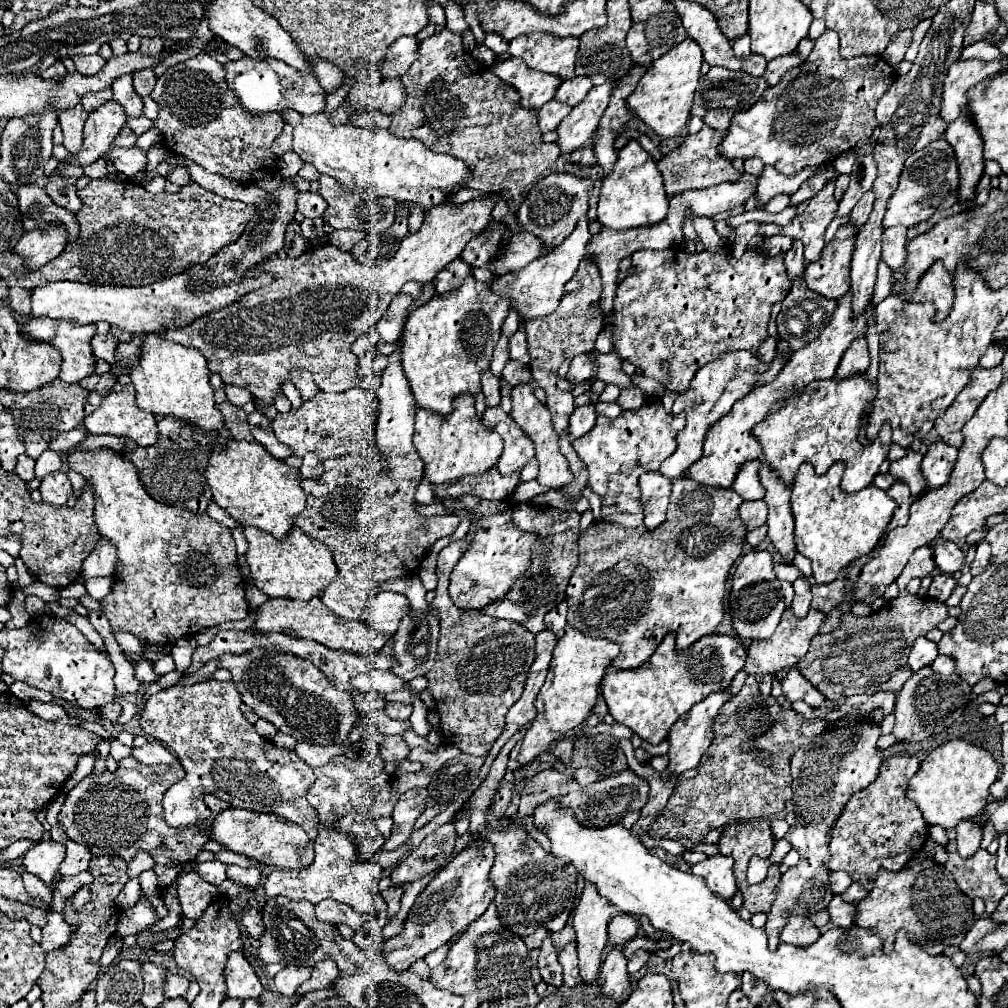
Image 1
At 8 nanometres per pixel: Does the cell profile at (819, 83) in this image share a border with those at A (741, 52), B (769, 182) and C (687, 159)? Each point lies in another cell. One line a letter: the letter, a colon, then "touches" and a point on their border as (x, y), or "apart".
A: apart
B: touches (797, 171)
C: touches (718, 152)

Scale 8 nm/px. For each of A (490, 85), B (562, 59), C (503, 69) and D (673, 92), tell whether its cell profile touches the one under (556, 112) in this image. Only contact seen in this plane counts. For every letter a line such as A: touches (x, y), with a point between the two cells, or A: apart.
A: touches (537, 123)
B: apart
C: touches (545, 103)
D: apart

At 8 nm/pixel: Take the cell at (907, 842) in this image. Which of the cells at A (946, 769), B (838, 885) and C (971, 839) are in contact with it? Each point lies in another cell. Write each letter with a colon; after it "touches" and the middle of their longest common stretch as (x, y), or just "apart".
A: touches (912, 800)
B: touches (845, 872)
C: apart

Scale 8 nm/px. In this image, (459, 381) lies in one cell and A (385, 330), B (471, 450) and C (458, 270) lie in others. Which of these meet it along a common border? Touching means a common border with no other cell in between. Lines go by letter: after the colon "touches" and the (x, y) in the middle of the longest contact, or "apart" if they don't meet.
A: touches (403, 327)
B: touches (452, 405)
C: touches (456, 288)

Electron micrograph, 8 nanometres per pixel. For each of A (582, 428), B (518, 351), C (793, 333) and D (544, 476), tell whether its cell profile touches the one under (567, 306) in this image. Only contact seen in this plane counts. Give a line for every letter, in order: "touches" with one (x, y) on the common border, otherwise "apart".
A: touches (569, 418)
B: touches (527, 344)
C: apart
D: touches (550, 418)

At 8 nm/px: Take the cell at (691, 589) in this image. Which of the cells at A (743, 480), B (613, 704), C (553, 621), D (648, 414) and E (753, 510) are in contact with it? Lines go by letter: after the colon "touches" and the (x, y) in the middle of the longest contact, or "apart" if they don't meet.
A: touches (737, 493)
B: touches (657, 647)
C: touches (566, 611)
D: touches (617, 523)
E: touches (740, 518)

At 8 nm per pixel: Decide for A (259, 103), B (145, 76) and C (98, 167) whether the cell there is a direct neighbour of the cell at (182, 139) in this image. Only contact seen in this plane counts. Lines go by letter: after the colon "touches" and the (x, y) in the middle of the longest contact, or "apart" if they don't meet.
A: touches (239, 101)
B: touches (153, 87)
C: apart

